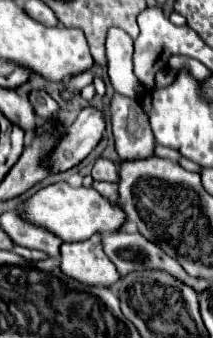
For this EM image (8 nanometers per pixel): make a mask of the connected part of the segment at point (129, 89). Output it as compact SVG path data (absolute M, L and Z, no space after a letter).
M118 27L108 29L106 37L106 57L108 57L108 75L114 91L128 97L140 97L144 89L132 73L132 37Z

